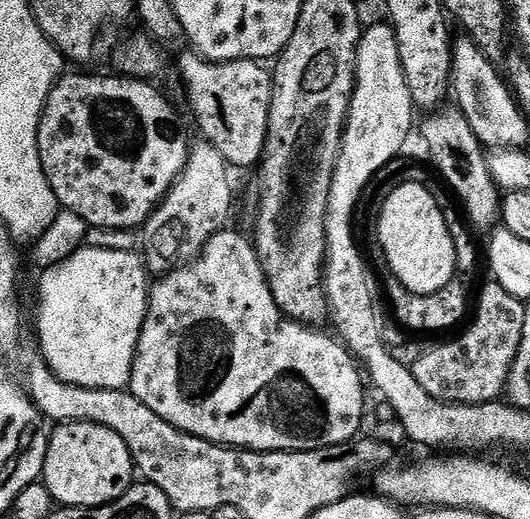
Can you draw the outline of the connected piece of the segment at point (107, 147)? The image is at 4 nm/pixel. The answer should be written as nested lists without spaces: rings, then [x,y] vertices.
[[[77,71],[70,75],[64,75],[56,81],[47,96],[47,102],[43,105],[43,113],[39,117],[39,134],[37,143],[39,144],[39,158],[41,167],[45,171],[45,179],[49,179],[49,187],[53,187],[53,195],[57,195],[60,206],[64,210],[76,213],[84,220],[90,228],[124,229],[138,230],[147,216],[159,205],[164,195],[170,191],[174,182],[182,175],[182,171],[187,161],[189,141],[179,134],[179,129],[175,126],[175,115],[171,111],[166,99],[154,89],[154,84],[143,79],[114,75],[115,77],[86,77],[83,71]]]

